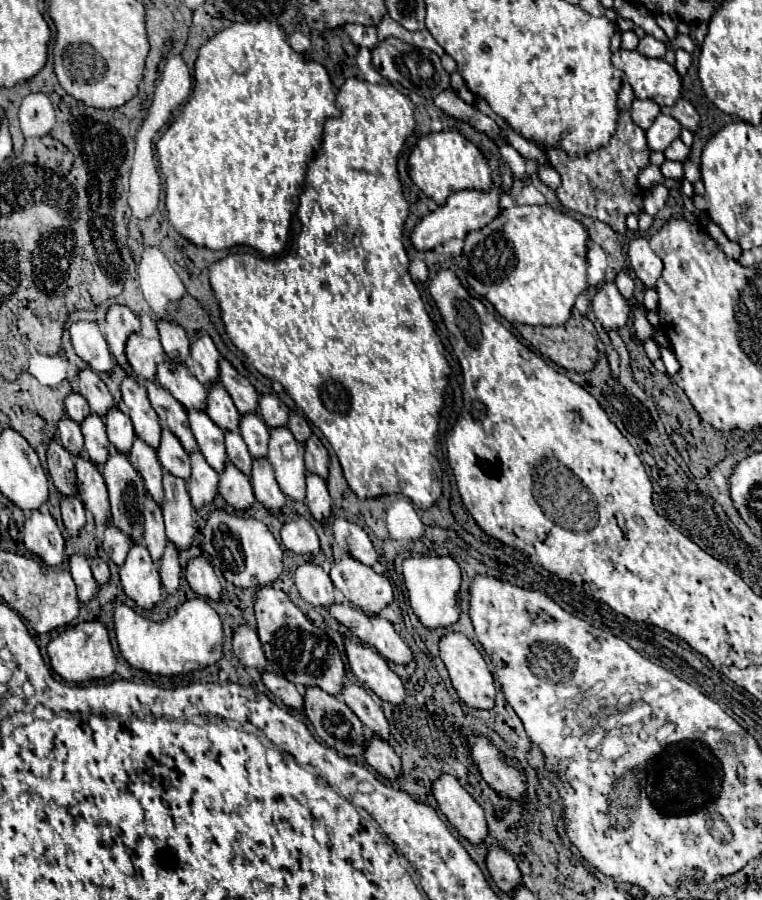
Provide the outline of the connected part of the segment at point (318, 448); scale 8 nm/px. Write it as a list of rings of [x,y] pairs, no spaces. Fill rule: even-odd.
[[[312,434],[306,440],[306,454],[304,454],[304,462],[306,462],[306,470],[320,474],[322,478],[328,476],[328,450],[324,448],[322,440]]]

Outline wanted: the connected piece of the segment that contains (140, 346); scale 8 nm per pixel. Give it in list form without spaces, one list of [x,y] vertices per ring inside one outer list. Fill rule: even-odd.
[[[132,334],[126,340],[126,358],[136,376],[152,380],[156,376],[156,366],[164,360],[164,350],[160,340],[144,338],[142,334]]]

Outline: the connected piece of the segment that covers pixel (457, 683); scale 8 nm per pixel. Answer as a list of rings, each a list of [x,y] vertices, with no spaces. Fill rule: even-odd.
[[[448,632],[446,636],[440,638],[440,658],[450,674],[452,686],[456,688],[460,700],[472,708],[492,708],[494,706],[494,678],[482,658],[482,654],[478,652],[478,648],[460,632]]]

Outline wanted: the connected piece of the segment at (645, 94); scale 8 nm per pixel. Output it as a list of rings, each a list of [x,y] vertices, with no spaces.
[[[618,48],[612,54],[612,64],[622,72],[622,82],[632,86],[636,98],[654,100],[658,106],[672,106],[680,98],[680,90],[682,90],[680,76],[674,70],[674,66],[670,66],[666,60],[662,60],[662,58],[646,58],[646,56],[638,54],[638,52]]]

